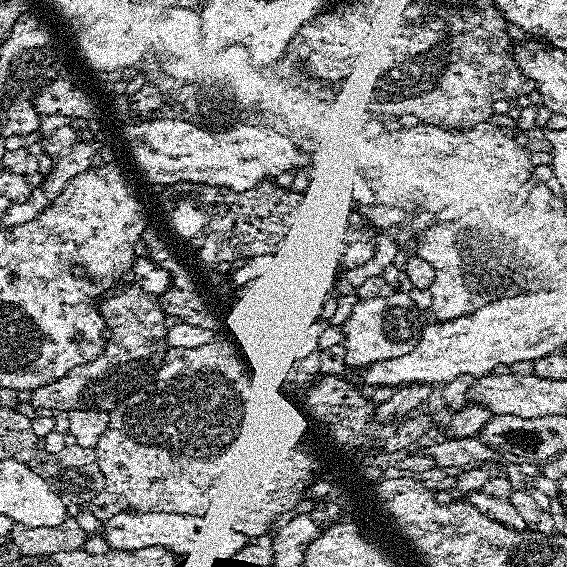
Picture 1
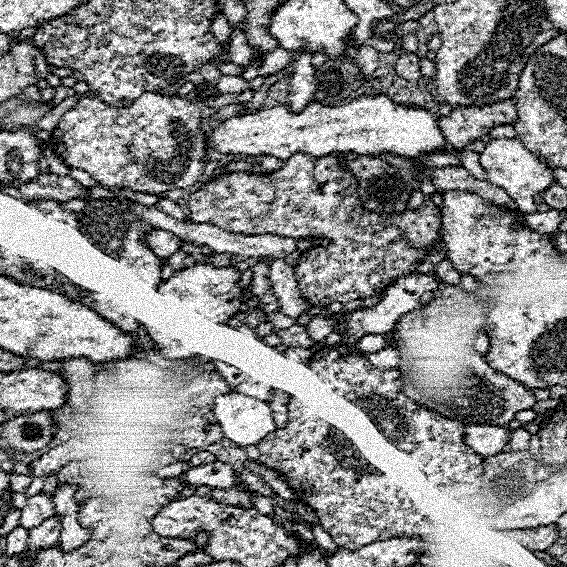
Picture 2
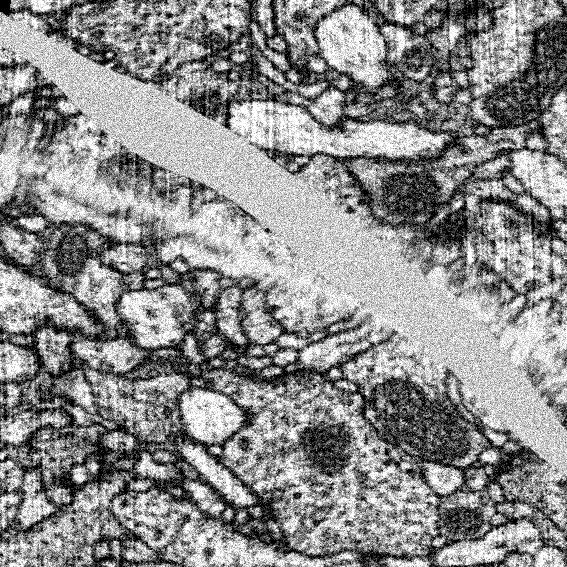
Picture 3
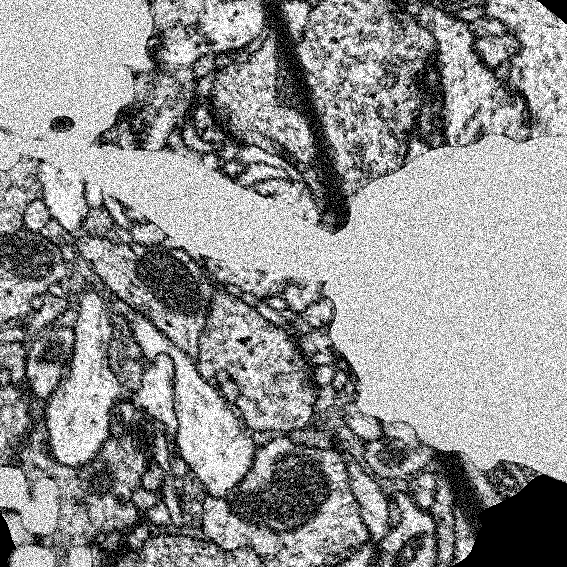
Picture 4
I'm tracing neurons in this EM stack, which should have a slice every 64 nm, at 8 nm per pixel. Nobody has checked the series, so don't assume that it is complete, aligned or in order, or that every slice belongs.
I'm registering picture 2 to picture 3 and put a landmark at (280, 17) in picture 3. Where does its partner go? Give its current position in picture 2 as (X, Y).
(235, 28)

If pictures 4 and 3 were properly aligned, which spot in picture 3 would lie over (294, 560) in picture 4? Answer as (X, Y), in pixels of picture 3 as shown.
(79, 136)

